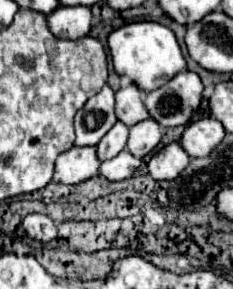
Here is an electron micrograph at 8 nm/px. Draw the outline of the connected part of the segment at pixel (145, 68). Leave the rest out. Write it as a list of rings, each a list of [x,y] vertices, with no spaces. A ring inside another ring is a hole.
[[[129,23],[113,31],[107,39],[107,45],[115,73],[129,77],[141,91],[159,89],[171,77],[175,77],[175,73],[185,69],[185,59],[181,55],[175,33],[161,23]]]

